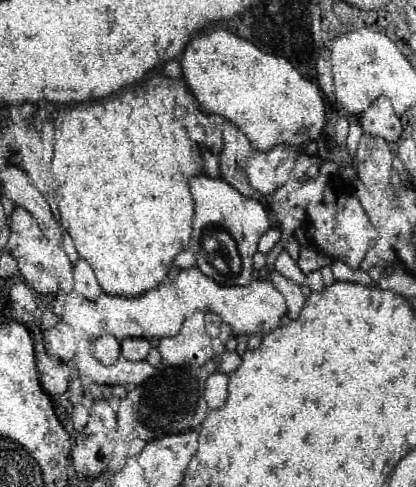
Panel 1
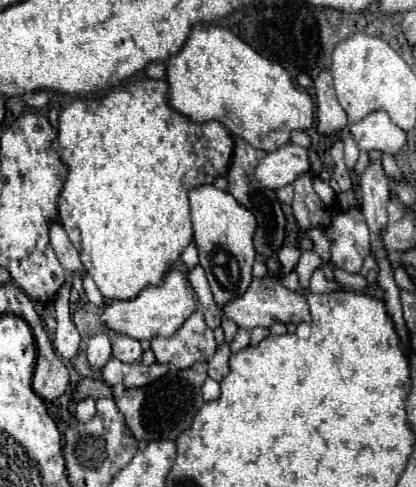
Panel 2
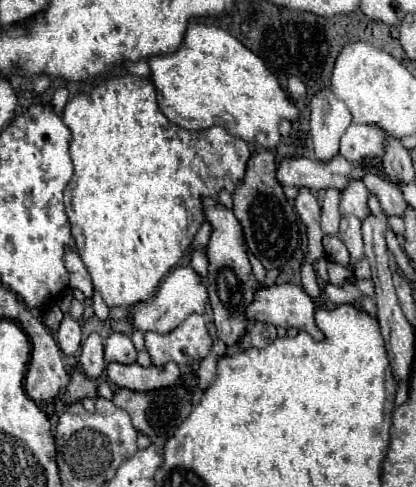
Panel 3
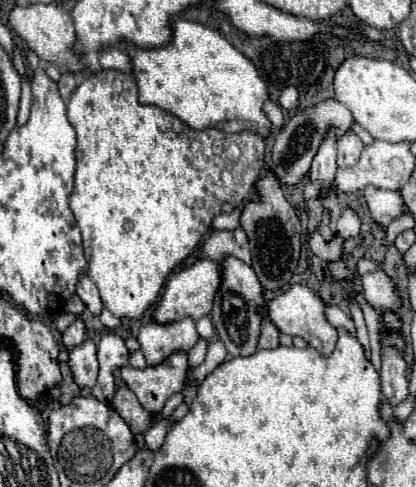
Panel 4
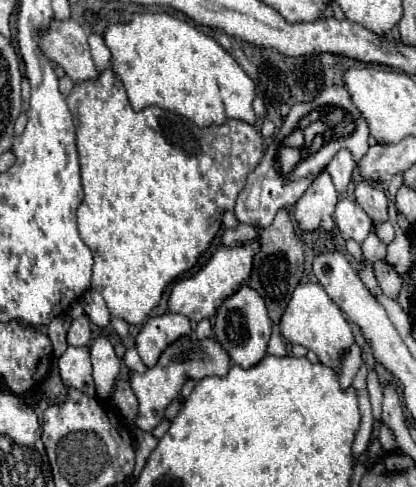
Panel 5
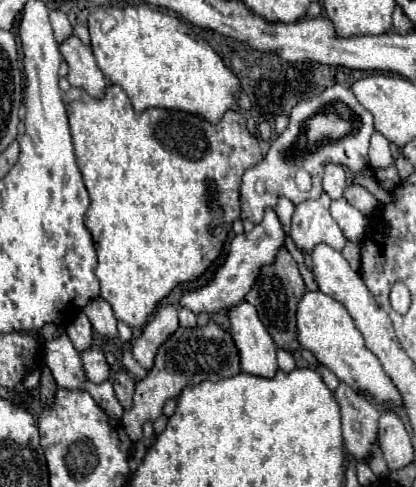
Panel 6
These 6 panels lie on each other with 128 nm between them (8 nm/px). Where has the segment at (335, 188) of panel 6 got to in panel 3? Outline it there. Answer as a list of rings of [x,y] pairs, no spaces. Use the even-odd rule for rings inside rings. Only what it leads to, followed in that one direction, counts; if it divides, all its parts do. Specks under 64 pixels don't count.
[[[350,124],[340,140],[340,156],[346,160],[364,160],[382,154],[384,132],[378,126]]]

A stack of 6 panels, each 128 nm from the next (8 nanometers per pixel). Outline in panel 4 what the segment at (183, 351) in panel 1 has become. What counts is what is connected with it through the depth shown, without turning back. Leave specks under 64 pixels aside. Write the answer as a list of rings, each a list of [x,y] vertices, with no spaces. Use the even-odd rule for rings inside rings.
[[[192,318],[168,322],[168,324],[150,322],[142,326],[138,332],[138,342],[146,356],[148,366],[160,364],[172,352],[178,350],[188,352],[196,344],[196,340],[198,340],[198,332],[196,332],[196,322]]]

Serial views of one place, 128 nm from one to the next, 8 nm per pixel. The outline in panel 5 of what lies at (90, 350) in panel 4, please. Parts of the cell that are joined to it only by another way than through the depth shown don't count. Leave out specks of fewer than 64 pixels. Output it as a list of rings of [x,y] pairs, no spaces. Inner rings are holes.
[[[68,346],[58,358],[60,378],[68,388],[76,388],[88,396],[96,396],[96,384],[92,380],[92,366],[88,348]]]

